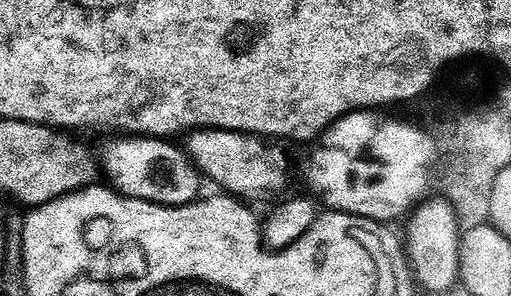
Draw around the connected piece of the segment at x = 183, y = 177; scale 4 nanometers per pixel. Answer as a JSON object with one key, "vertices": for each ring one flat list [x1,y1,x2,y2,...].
{"vertices":[[116,135,113,141,108,141,98,153,98,165,108,176,107,184,123,197,138,201,149,201,155,205,190,205,201,196,200,181,202,174,196,168,192,158,183,148,171,145,171,140,157,139,152,135]]}

